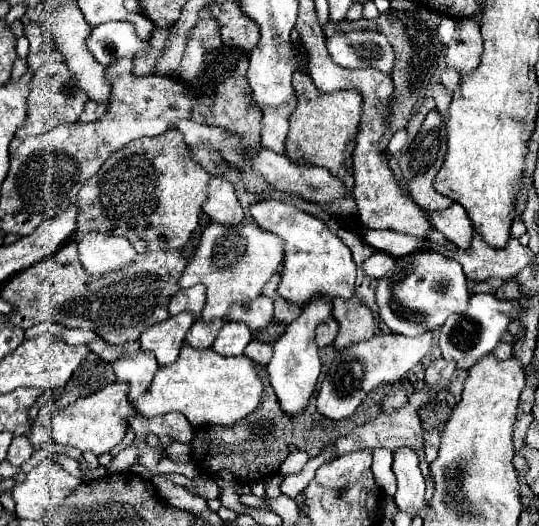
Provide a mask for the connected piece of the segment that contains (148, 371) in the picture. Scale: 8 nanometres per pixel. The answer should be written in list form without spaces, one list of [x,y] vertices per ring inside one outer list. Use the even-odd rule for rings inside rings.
[[[141,350],[131,358],[119,358],[113,362],[113,370],[119,382],[129,384],[129,402],[135,404],[135,400],[139,400],[149,390],[151,380],[159,370],[159,362],[155,354]]]

